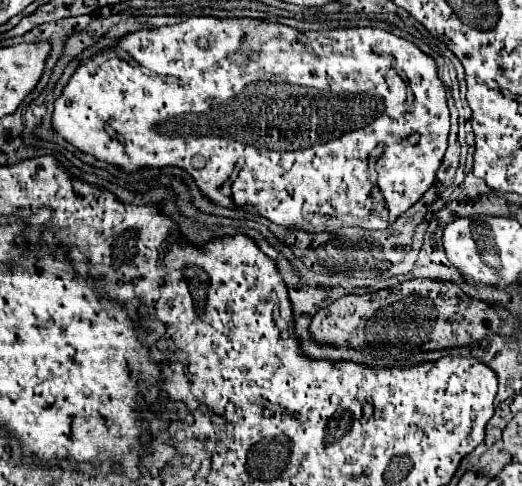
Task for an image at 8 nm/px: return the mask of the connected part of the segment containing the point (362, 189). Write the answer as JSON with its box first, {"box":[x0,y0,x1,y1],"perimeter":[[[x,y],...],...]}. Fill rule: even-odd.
{"box":[52,18,450,232],"perimeter":[[[188,18],[182,24],[176,26],[164,26],[164,28],[180,28],[178,32],[184,34],[184,54],[190,54],[192,42],[192,76],[186,68],[184,76],[172,78],[172,76],[156,76],[154,72],[142,70],[142,66],[134,66],[134,58],[130,58],[120,46],[112,48],[108,52],[96,54],[90,60],[82,62],[76,70],[76,74],[70,78],[70,82],[64,86],[62,96],[56,100],[56,110],[52,124],[60,136],[70,140],[76,148],[82,152],[88,152],[96,156],[98,160],[106,160],[112,164],[118,164],[120,168],[132,172],[142,166],[180,166],[188,174],[194,176],[200,190],[216,204],[220,206],[246,206],[258,208],[258,214],[282,224],[282,226],[298,226],[302,230],[312,232],[336,232],[344,226],[360,226],[366,230],[386,230],[404,210],[408,210],[412,204],[420,200],[420,196],[434,184],[436,170],[442,164],[448,132],[450,132],[450,114],[446,106],[446,92],[444,86],[436,74],[436,62],[426,56],[420,48],[416,48],[412,42],[402,40],[390,32],[376,30],[376,28],[356,28],[356,30],[328,30],[328,32],[298,32],[294,28],[276,24],[276,22],[260,22],[260,20],[236,20],[236,18]],[[382,146],[382,156],[378,160],[386,160],[386,184],[378,184],[382,196],[384,196],[384,210],[378,214],[372,208],[370,198],[370,174],[368,174],[368,156],[370,152]]]}

